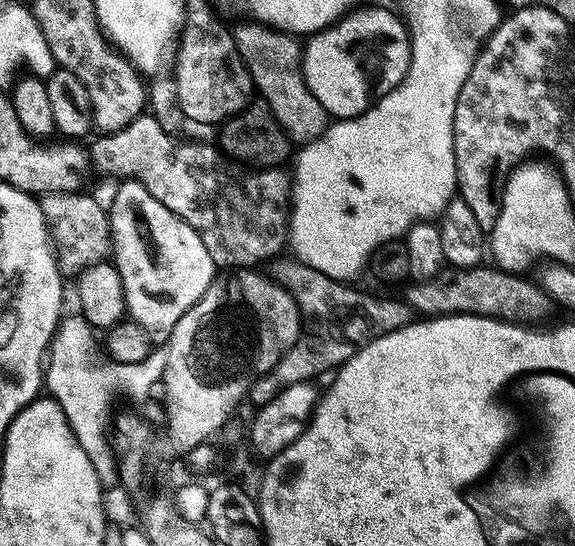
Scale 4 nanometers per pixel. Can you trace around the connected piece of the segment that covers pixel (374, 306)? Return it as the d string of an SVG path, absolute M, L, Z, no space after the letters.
M287 259L274 265L270 275L294 298L307 334L301 335L298 346L286 350L283 358L249 388L247 399L253 400L256 406L270 402L270 398L286 390L286 386L312 382L323 372L331 373L347 362L359 348L394 330L402 330L414 320L414 309L407 299L391 300L388 296L359 292L352 288L356 286L351 283L330 278L322 274L322 270L314 270L298 259Z

